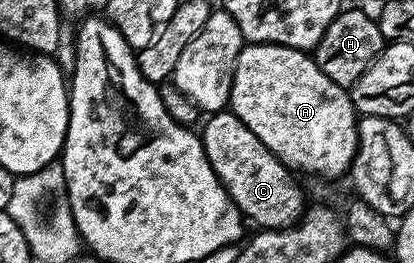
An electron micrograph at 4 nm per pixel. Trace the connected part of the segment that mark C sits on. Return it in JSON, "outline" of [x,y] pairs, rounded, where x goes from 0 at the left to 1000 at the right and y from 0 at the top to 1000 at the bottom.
{"outline":[[[510,430],[495,460],[483,517],[502,620],[512,620],[512,650],[522,650],[531,696],[587,829],[604,837],[606,825],[633,871],[693,871],[722,840],[734,806],[734,719],[710,692],[713,662],[684,627],[681,608],[657,589],[657,574],[647,574],[647,559],[638,559],[638,544],[628,544],[628,529],[618,529],[599,483],[589,483],[568,430]]]}

